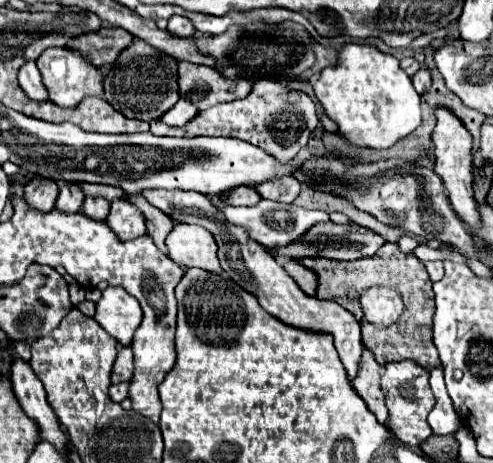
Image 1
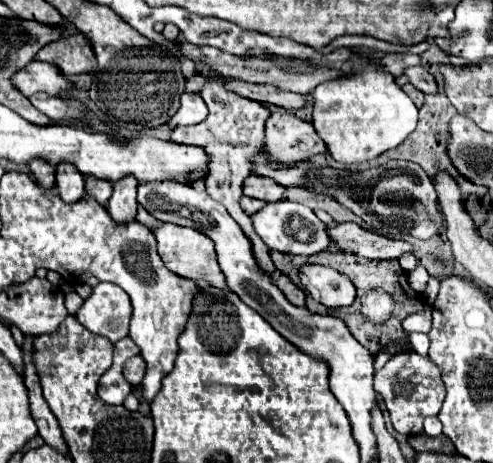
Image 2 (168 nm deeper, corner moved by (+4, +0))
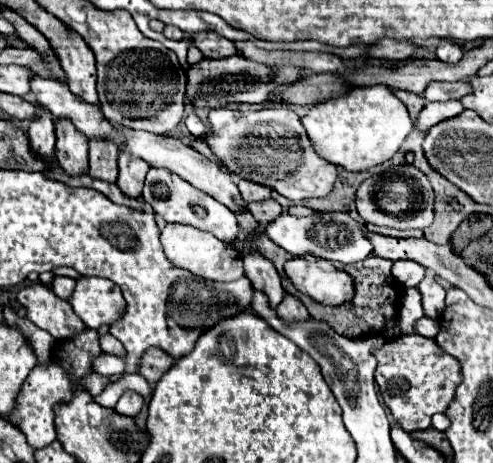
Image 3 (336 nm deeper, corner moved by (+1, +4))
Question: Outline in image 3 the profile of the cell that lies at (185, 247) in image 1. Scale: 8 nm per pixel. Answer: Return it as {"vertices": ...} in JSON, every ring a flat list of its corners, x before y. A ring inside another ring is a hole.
{"vertices":[[167,223,161,231,161,243,163,243,167,259,173,265,187,269,193,275,199,275,203,279,235,281,245,275,243,273,243,255,207,231,199,231,195,227,187,227,181,223]]}

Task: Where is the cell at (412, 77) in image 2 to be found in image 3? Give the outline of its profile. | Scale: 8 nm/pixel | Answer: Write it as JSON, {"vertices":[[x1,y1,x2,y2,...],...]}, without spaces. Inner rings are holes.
{"vertices":[[457,81,457,83,431,83,423,97,427,101,449,101,449,99,463,99,467,93,471,93,469,81]]}

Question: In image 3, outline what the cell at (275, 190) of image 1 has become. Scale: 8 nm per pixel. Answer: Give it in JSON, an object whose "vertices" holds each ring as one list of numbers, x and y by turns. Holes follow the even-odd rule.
{"vertices":[[239,181,237,187,239,187,245,203,265,201,265,199,271,197,271,189,269,187,263,187,263,185,257,185,257,183,251,183,251,181]]}

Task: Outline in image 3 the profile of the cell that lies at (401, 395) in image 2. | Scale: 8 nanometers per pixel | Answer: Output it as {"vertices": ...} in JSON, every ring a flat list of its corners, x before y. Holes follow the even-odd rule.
{"vertices":[[407,333,389,339,381,349,375,351,375,357,377,357,375,381,395,421,407,433,417,429,429,429,431,417,435,413,443,413,455,397,455,389,461,381,459,361,443,353,443,349,439,349,435,339,427,339,417,333]]}

